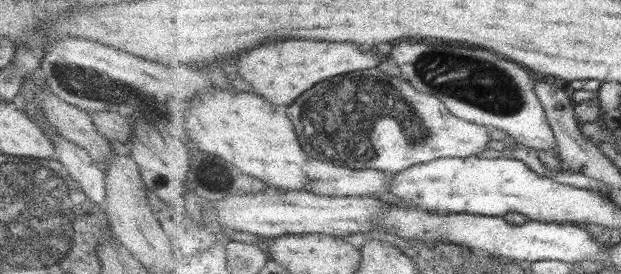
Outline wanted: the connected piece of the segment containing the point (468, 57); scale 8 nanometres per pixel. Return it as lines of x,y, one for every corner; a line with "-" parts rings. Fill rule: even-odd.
420,40
416,43
400,41
400,45
393,45
390,57
412,81
412,85
416,85
416,89
439,97
456,117
478,125
492,125
506,132
510,140
521,146
556,153
557,158
560,157
560,148
547,111
536,95
539,76
531,69
524,69
522,64
508,59
500,59
496,53
486,49
459,47
457,41
438,40
427,45
420,43

